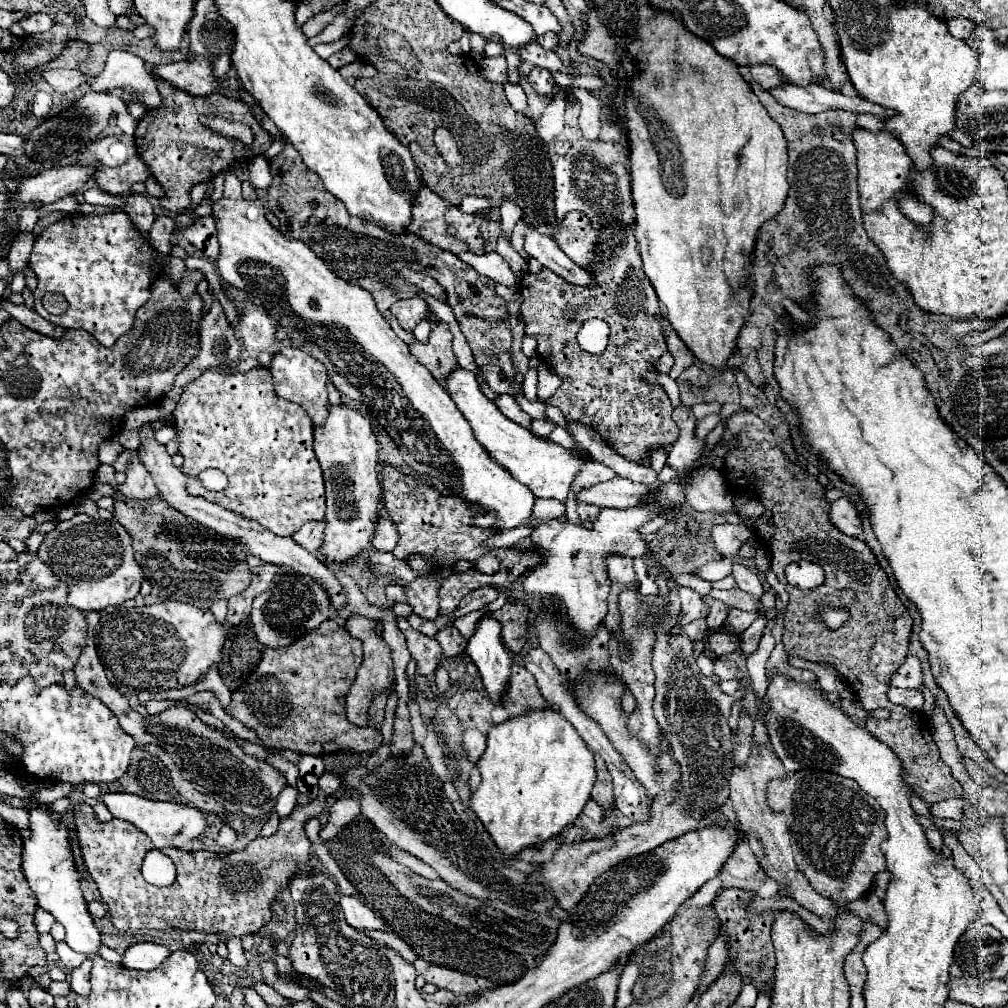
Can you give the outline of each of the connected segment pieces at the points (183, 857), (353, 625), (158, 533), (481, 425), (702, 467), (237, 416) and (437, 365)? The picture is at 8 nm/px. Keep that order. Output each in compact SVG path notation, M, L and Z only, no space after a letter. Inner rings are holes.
M324 772L318 780L318 796L310 804L296 804L290 816L280 820L280 828L272 838L256 838L252 840L244 850L240 852L208 852L208 850L196 850L196 852L186 852L180 848L162 848L160 852L170 856L172 862L176 864L178 878L172 886L168 888L158 888L142 878L142 860L144 856L154 848L152 840L144 832L140 832L134 824L122 822L112 818L110 822L98 822L94 816L92 806L80 804L74 810L76 818L76 830L78 830L78 840L82 846L82 856L86 862L86 868L94 882L100 888L102 902L108 906L108 912L112 916L112 924L124 932L124 934L134 934L136 930L160 930L160 932L170 932L170 930L198 930L198 932L214 932L220 942L228 942L230 938L242 938L244 934L254 934L260 930L268 920L270 920L270 902L276 898L276 894L290 882L290 878L310 860L312 854L312 844L304 832L304 824L310 818L320 816L324 810L326 798L332 796L340 788L342 780L336 772Z
M352 616L346 622L346 630L354 638L362 640L362 646L364 646L364 662L346 698L346 714L348 714L350 724L354 726L368 726L368 704L372 704L372 692L388 692L394 688L396 674L394 674L394 664L392 664L392 650L382 640L382 634L376 634L376 626L378 624L374 620L368 620L364 616Z
M126 496L114 500L114 518L132 536L136 562L142 566L146 580L162 598L184 600L200 608L210 608L216 600L230 600L250 584L250 568L238 542L188 520L176 512L162 498L156 500L128 500Z
M458 366L456 372L452 372L452 376L448 376L448 380L444 380L444 388L448 390L450 398L454 400L454 404L462 412L462 416L468 420L476 440L484 446L484 450L490 454L490 458L494 462L504 466L536 498L556 498L560 502L566 502L574 476L588 460L584 460L576 452L566 450L566 448L554 444L552 440L540 438L540 436L532 434L530 430L518 426L516 422L508 420L496 408L496 404L490 402L482 394L474 372L468 372Z
M678 404L672 410L672 420L676 422L676 426L680 428L680 436L674 442L670 454L668 454L668 466L676 470L676 474L682 478L684 486L686 486L686 502L698 510L698 512L716 512L716 514L724 514L724 512L736 512L734 504L732 504L732 496L728 494L726 488L726 480L722 476L720 470L708 466L706 462L702 462L702 450L704 444L696 438L694 430L696 430L696 418L692 414L692 410L684 404Z
M258 366L258 368L252 368L250 372L238 372L238 374L228 374L226 370L220 370L220 368L212 368L212 370L204 370L200 378L192 380L190 384L186 384L184 392L180 394L178 398L178 404L176 404L176 410L174 410L174 428L176 432L180 434L180 444L178 444L178 454L184 458L184 464L182 464L182 472L188 476L188 494L190 496L202 496L204 500L208 502L214 502L214 504L220 504L222 508L230 510L230 512L236 512L248 520L256 520L258 524L262 524L264 528L268 528L270 532L274 532L276 536L292 536L296 530L302 528L302 524L306 524L308 520L324 520L324 510L326 510L326 504L324 504L324 480L322 480L322 470L320 470L320 464L314 456L314 450L312 450L312 420L306 416L306 412L294 404L294 402L288 402L288 400L282 400L276 396L274 392L274 380L272 380L272 374ZM206 468L220 468L226 476L228 476L228 488L224 488L222 492L210 492L206 490L200 482L198 482L198 474Z
M434 322L430 338L426 344L414 342L410 346L414 358L426 366L436 380L444 380L456 366L456 356L452 352L452 332L448 330L446 322Z

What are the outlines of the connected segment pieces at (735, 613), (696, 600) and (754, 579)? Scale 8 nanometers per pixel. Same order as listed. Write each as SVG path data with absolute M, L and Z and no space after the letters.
M732 610L730 612L730 628L734 630L734 634L742 634L754 620L758 618L756 612L742 612L742 610Z
M678 586L678 592L680 592L682 610L684 610L682 626L684 626L686 622L696 620L696 618L706 618L706 616L708 616L708 606L706 606L706 602L700 598L700 594L696 594L692 588L684 588L684 586Z
M734 566L734 570L732 570L732 574L734 574L734 578L736 578L736 584L744 590L744 592L748 592L748 594L752 594L754 598L762 598L762 584L760 584L760 580L758 580L758 576L756 576L756 572L754 570L748 570L748 568L744 568L744 566Z

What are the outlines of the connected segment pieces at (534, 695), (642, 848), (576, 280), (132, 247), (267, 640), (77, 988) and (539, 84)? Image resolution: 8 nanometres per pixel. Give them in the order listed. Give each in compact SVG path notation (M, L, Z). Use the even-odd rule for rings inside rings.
M514 664L512 666L512 680L510 688L504 694L504 708L510 714L510 718L520 716L528 710L542 710L542 708L552 708L542 696L536 686L536 678L524 668Z
M662 634L654 644L652 668L656 672L654 716L670 742L672 758L680 766L680 788L662 792L654 798L652 818L648 822L632 824L602 840L564 844L554 852L550 862L544 862L532 872L530 880L546 884L556 896L558 904L570 914L572 908L576 908L576 904L584 898L584 892L588 892L596 876L606 872L610 866L624 862L626 858L650 852L688 830L706 826L708 822L704 820L728 800L728 776L732 774L734 766L728 718L734 696L726 696L718 684L698 670L696 658L692 654L692 640L684 636Z
M530 228L526 240L524 240L524 250L536 258L544 268L552 270L554 274L558 274L560 278L564 278L568 284L572 286L592 286L596 284L594 276L576 266L562 250L560 246L554 242L552 236L540 234L536 228Z
M126 212L64 216L36 236L28 266L40 278L34 292L36 312L56 326L90 332L106 348L112 348L122 334L132 330L136 310L150 298L150 286L162 274L154 248L136 230ZM48 290L56 290L68 300L64 316L54 316L44 310L42 296Z
M282 568L272 586L254 600L252 624L260 644L268 648L284 648L292 644L290 638L298 638L304 632L318 628L324 620L330 618L328 614L330 614L330 602L322 586L314 582L310 576L300 576L290 568Z
M82 964L80 968L72 970L70 974L70 988L76 994L86 996L91 990L90 982L88 982L88 972L90 972L90 964Z
M534 68L530 74L528 74L528 82L530 86L540 94L540 96L554 96L554 88L558 92L562 92L562 88L558 88L550 76L548 70L544 68Z

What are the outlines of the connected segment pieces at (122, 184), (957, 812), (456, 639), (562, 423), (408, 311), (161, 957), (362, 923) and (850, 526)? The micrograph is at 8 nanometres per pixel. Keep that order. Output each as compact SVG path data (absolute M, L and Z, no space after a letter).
M140 156L130 158L126 164L118 166L118 168L102 166L102 168L94 174L98 186L100 186L104 192L114 194L114 196L130 194L130 186L132 186L134 182L144 182L144 180L148 180L148 176L150 176L150 170L148 170L148 166L142 162Z
M954 798L954 800L944 800L934 806L930 806L930 816L932 818L952 818L952 820L964 820L964 798Z
M450 626L446 630L442 630L438 636L436 636L438 644L442 646L442 652L448 654L448 656L458 656L460 652L464 652L466 648L466 640L462 638L462 634L458 632L458 628Z
M546 404L546 416L548 416L550 420L554 420L554 422L556 422L560 428L568 431L566 418L564 418L564 414L562 414L562 412L560 412L556 406L552 406L552 404Z
M412 296L412 298L406 298L406 300L398 300L396 304L392 304L390 310L398 318L400 326L406 332L412 332L414 326L420 320L424 320L424 316L430 314L430 308L428 308L426 300L422 300L420 296Z
M138 942L126 950L122 956L122 964L126 968L134 970L156 970L172 952L162 946L162 944L152 944L152 942Z
M340 894L340 902L342 902L346 922L352 928L356 928L356 930L384 930L386 928L386 922L382 918L378 918L374 914L374 910L370 910L358 898Z
M848 496L838 498L832 506L830 506L830 522L846 536L854 536L858 538L862 534L862 522L860 522L860 514L856 510L856 506L850 502Z

